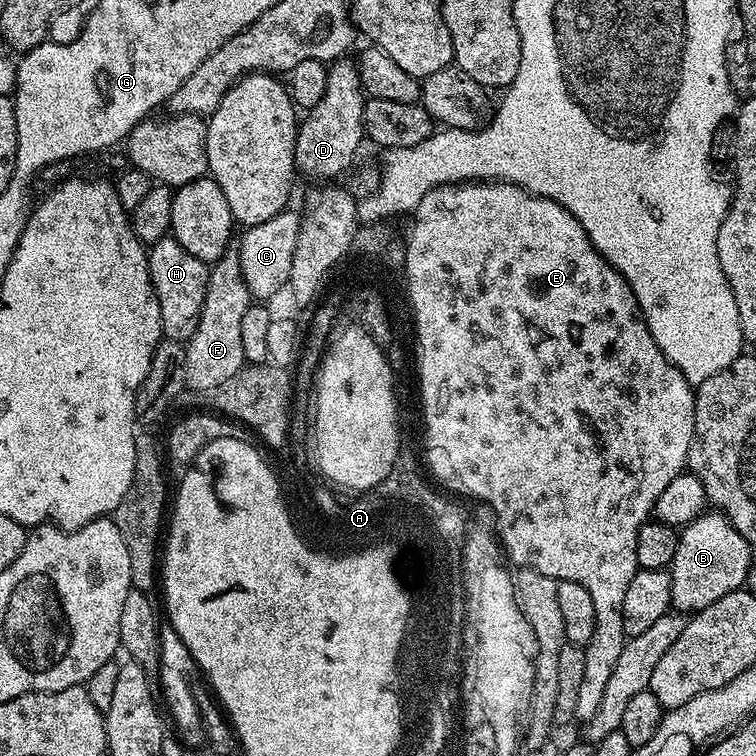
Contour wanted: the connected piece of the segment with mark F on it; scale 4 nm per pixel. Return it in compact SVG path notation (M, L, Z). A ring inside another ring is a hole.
M226 254L211 265L206 286L206 298L198 322L198 330L186 342L186 366L184 383L196 392L205 392L214 386L222 386L226 378L234 378L246 361L242 354L242 314L254 303L252 291L242 278L240 257Z

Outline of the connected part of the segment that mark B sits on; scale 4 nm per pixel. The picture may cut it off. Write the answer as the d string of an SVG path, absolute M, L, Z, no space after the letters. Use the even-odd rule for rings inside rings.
M715 510L705 511L697 520L685 524L678 532L678 550L670 565L670 598L672 608L680 614L695 614L706 610L718 598L726 598L726 594L741 591L747 585L748 571L754 563L754 553L748 543L728 522L727 516Z

